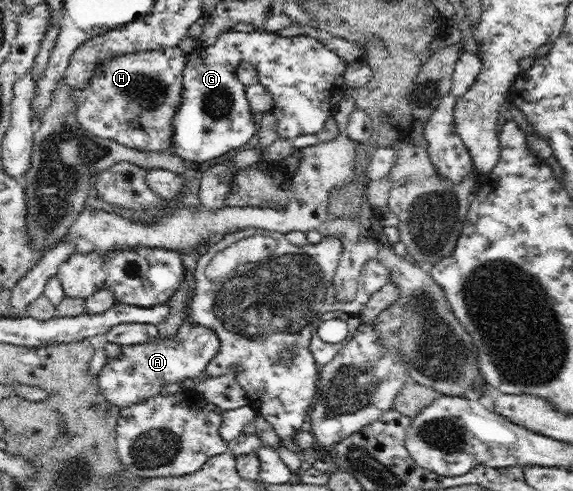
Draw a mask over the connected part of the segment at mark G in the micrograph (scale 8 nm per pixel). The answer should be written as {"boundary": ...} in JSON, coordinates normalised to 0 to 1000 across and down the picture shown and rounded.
{"boundary":[[[459,59],[440,65],[393,63],[372,92],[342,92],[326,112],[319,136],[319,181],[316,212],[302,242],[302,305],[319,326],[351,332],[384,320],[405,303],[428,297],[447,271],[443,232],[429,198],[429,177],[414,157],[414,136],[436,128],[450,145],[450,167],[476,196],[476,236],[483,244],[487,283],[513,285],[532,271],[564,265],[565,253],[586,230],[588,216],[600,202],[607,175],[599,163],[606,126],[567,96],[557,81],[536,69],[492,75]]]}

